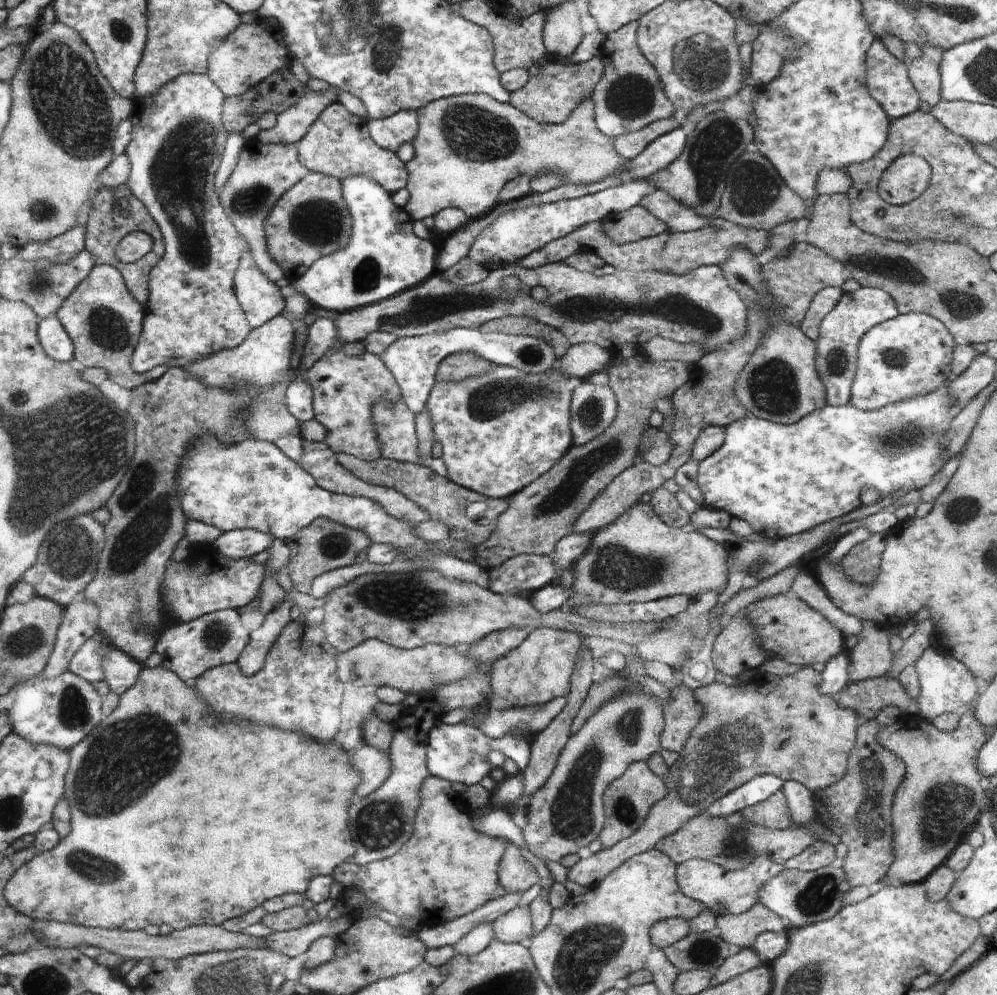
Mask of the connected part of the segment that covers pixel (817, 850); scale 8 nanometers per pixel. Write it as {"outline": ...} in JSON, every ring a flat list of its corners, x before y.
{"outline":[[816,839,812,846,791,860,784,862,786,869,816,871,829,865,837,864,836,850,832,844]]}

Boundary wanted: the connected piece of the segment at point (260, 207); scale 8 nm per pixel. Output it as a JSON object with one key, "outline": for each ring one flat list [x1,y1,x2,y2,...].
{"outline":[[268,144,254,148,248,145,240,152,240,157,234,170,230,174,224,190,219,192,219,199,226,208,227,215,233,220,243,238,250,246,249,252,255,259,256,267,267,275,281,290,288,292,291,280,284,276,282,268,274,260,268,240,266,240,266,218,272,212,276,202,296,182,300,182,308,174,308,168,298,160,298,152,295,144]]}

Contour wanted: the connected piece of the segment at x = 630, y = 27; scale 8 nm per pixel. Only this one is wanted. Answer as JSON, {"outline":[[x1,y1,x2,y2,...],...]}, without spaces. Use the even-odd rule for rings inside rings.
{"outline":[[633,21,614,33,606,34,598,54,606,65,592,96,595,122,599,130,612,139,643,129,652,122,670,119,676,114,674,104,664,94,659,72,639,50,637,29,638,21]]}

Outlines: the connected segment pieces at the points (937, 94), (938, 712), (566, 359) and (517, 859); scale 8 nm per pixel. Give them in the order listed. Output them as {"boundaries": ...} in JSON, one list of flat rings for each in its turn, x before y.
{"boundaries":[[[926,42,920,44,920,48,920,58,908,62,910,79,922,102,934,108,941,101,940,64,946,50]],[[929,647,915,663,919,679,920,692,917,704,919,705,919,719,933,722,938,716,953,714,960,706,971,709,977,699,977,686,970,670,952,656,942,656]],[[580,343,571,346,558,362,564,374,571,375,580,381,588,379,594,372,604,372,611,362,613,352,608,352,593,343]],[[510,843,507,854,499,866,499,884,507,891,508,894,523,894,532,890,533,886,540,886,540,870,536,869,536,862,528,862,524,854,519,853,520,846]]]}

